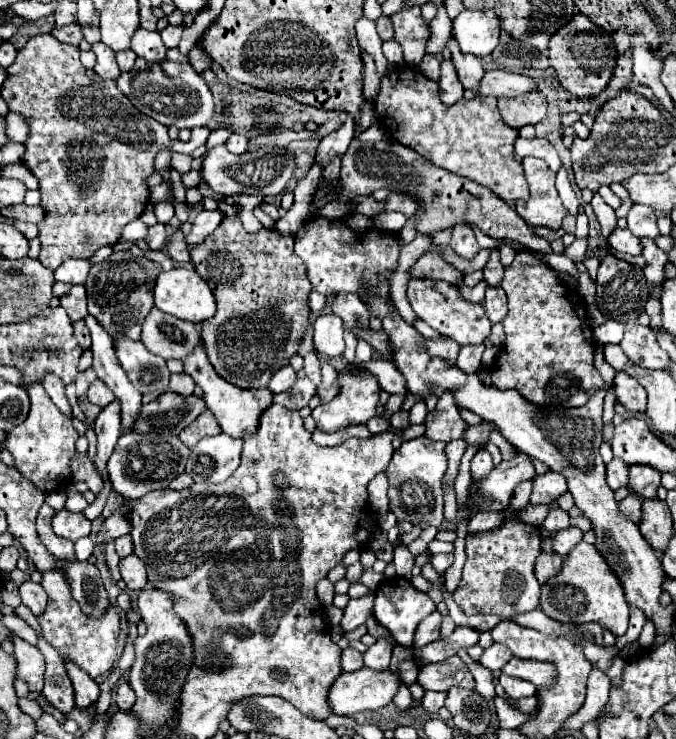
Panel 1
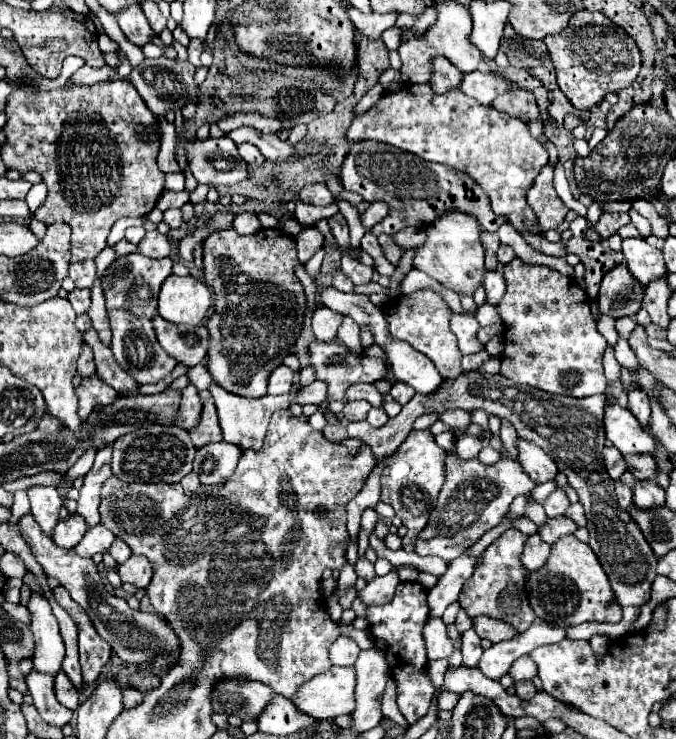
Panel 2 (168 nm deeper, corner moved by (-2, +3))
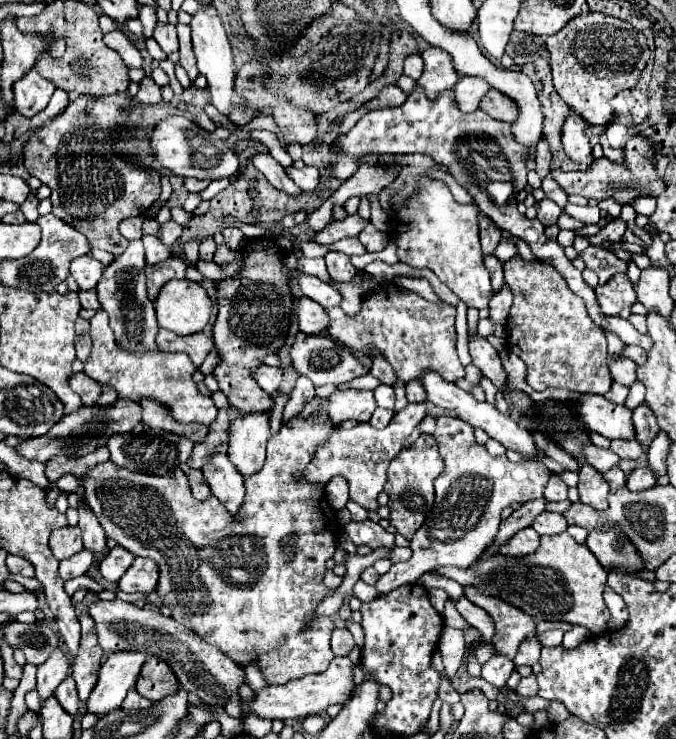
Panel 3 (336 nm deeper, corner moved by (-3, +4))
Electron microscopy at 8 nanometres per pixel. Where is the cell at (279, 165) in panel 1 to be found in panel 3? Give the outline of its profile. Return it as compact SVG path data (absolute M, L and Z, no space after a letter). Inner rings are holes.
M167 117L157 123L153 131L153 143L151 143L155 155L163 163L165 169L173 171L181 177L197 177L197 179L223 179L235 175L239 167L237 155L223 145L223 139L219 139L215 133L209 133L201 129L197 123L185 119L185 117Z

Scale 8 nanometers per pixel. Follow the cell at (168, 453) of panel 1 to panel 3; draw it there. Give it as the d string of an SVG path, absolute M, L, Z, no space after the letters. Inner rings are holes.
M147 429L143 433L115 433L107 441L107 449L111 451L109 461L113 461L117 467L123 467L129 471L143 471L147 475L167 475L175 467L181 467L187 463L193 451L193 441L179 433Z

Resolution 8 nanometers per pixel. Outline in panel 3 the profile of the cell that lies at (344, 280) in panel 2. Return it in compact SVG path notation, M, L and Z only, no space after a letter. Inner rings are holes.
M331 251L331 253L325 255L325 263L327 263L329 275L339 283L349 283L357 273L357 269L351 265L351 261L345 253Z

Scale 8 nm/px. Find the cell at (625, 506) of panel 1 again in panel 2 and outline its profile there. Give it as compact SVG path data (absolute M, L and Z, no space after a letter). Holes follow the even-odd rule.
M616 480L614 486L616 486L616 500L626 510L632 504L632 490L626 484L622 484L620 480Z

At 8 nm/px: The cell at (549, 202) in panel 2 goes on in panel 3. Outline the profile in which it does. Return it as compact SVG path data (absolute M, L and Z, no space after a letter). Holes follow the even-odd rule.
M541 199L539 201L539 211L537 211L537 219L543 223L543 225L553 225L553 223L557 223L557 219L559 219L559 215L563 213L563 209L555 203L555 201L551 201L551 199Z

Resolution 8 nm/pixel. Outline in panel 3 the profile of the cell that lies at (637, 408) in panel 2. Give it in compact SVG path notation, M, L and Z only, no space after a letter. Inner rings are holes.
M643 401L639 407L635 407L633 411L633 425L635 425L635 433L637 433L637 441L643 447L649 447L649 443L653 441L653 437L659 431L659 425L655 423L655 417L651 415L647 403Z

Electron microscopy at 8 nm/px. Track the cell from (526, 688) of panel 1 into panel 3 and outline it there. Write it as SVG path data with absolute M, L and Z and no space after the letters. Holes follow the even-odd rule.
M525 639L521 645L519 645L519 651L513 659L513 663L519 667L519 665L535 665L539 661L539 651L541 651L541 643L537 639Z

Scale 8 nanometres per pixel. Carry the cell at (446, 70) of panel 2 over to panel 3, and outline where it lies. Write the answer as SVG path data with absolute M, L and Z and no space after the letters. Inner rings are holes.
M429 47L425 49L425 53L421 53L421 57L425 61L425 69L417 83L427 91L429 99L435 99L445 89L453 89L461 79L451 63L451 55L447 55L445 51Z

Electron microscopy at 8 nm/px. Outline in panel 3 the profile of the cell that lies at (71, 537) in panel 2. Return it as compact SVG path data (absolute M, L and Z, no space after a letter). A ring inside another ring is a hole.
M59 527L51 533L51 539L49 539L49 547L53 551L53 555L61 561L61 559L67 559L75 553L79 553L83 549L83 541L81 541L81 535L79 535L79 527Z

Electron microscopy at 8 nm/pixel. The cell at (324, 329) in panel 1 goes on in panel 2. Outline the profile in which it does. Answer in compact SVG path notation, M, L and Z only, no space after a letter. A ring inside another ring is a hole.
M316 306L314 314L312 314L312 332L316 336L316 340L322 342L330 342L336 340L336 332L342 324L342 316L332 312L326 306Z

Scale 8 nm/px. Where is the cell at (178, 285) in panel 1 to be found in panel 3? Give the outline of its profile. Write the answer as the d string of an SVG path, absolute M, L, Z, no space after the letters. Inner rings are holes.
M173 279L165 283L155 299L159 327L177 335L193 335L203 331L211 317L213 301L207 291L189 279Z

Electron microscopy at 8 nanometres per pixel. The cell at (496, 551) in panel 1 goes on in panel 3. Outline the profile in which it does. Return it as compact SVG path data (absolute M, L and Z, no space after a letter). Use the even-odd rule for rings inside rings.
M465 587L465 597L493 617L495 637L491 639L491 643L495 645L497 653L513 659L521 641L535 633L535 621L531 619L531 615L519 611L515 605L483 595L477 591L477 587Z

